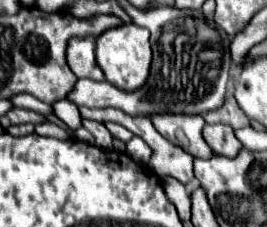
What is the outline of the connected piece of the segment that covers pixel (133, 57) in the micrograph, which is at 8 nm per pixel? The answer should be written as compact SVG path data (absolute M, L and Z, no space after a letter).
M123 23L117 27L111 27L103 31L95 39L95 57L105 73L105 81L111 85L125 89L125 91L135 91L141 87L149 75L149 63L151 63L151 45L149 45L149 31L133 25L133 23Z

